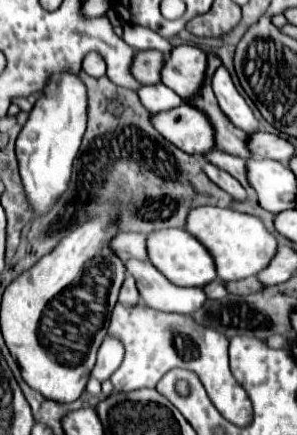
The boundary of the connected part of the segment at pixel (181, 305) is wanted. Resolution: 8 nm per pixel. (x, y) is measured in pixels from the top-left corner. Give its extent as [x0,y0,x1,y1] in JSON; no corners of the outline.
[125,260,207,314]

